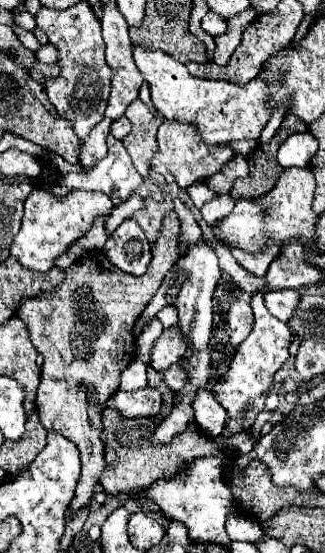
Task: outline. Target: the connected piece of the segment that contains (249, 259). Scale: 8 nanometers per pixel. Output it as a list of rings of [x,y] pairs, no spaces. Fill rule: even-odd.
[[[272,243],[272,247],[268,247],[268,253],[262,253],[262,255],[258,255],[258,257],[256,257],[256,255],[248,255],[248,253],[240,251],[240,249],[232,249],[232,257],[234,257],[236,263],[238,263],[240,267],[244,267],[248,273],[252,273],[252,275],[256,275],[256,277],[264,277],[266,271],[268,271],[268,265],[270,265],[272,259],[278,255],[276,249],[280,249],[280,247],[276,247],[276,243]]]

